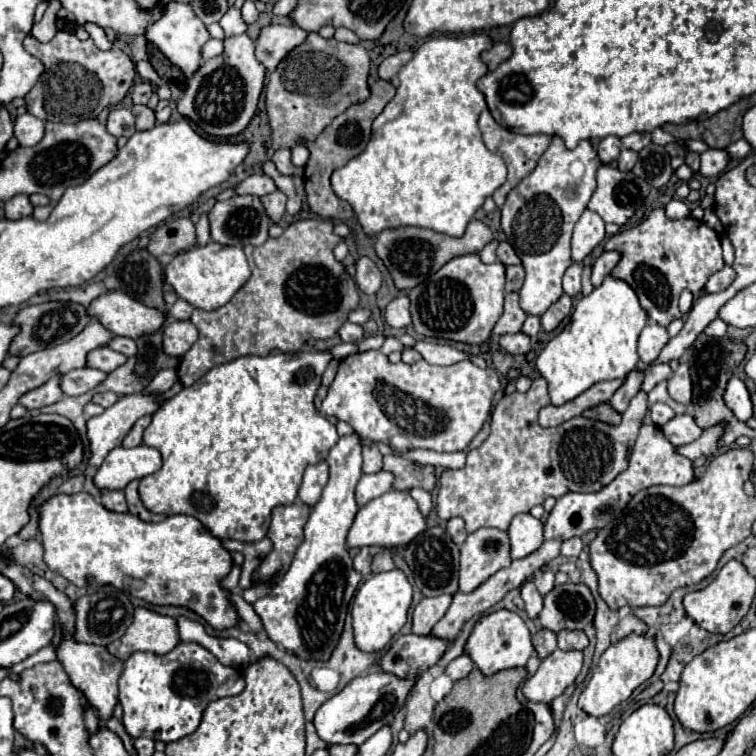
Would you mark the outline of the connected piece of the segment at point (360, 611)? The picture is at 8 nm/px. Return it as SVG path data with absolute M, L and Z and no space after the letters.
M393 568L389 572L379 572L379 574L367 578L359 586L355 600L353 600L353 608L351 608L354 640L357 648L363 652L379 652L385 646L389 646L391 638L407 622L411 598L413 598L413 588L409 584L407 576L399 568Z

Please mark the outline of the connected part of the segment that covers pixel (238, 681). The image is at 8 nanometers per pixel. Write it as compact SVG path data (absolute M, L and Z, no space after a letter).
M179 642L163 656L153 652L135 652L123 662L123 674L119 678L123 724L131 738L145 736L151 740L173 742L197 730L209 702L237 696L243 688L243 672L221 664L197 642Z

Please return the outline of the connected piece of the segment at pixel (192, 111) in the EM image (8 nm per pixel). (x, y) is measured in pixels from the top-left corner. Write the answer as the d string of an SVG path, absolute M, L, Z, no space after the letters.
M247 34L225 38L223 44L223 52L203 62L189 78L185 96L177 102L177 110L209 136L235 136L243 132L257 110L265 80L265 68L253 54L255 42Z

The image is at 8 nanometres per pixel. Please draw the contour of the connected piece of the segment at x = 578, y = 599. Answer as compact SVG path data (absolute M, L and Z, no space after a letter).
M561 584L555 586L543 598L543 610L537 616L541 628L551 632L583 630L595 616L595 602L591 590L585 584Z

